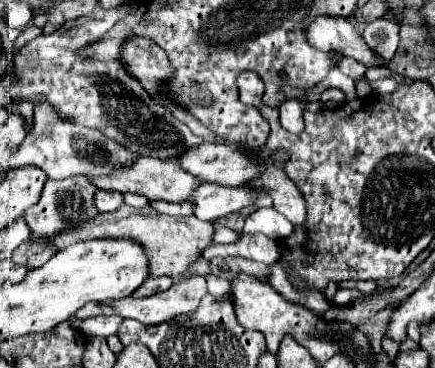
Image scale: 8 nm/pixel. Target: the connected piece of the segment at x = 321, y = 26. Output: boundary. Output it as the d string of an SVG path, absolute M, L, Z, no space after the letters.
M318 17L308 27L308 41L318 51L336 51L366 67L390 67L392 61L378 57L358 35L352 19Z

